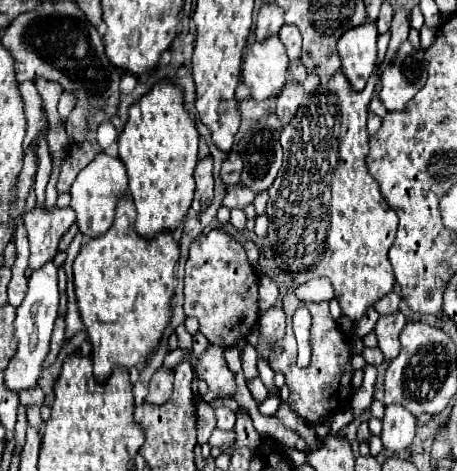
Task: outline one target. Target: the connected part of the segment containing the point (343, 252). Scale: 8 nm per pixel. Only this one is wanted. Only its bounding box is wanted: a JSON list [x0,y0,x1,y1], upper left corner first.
[267,73,397,321]

